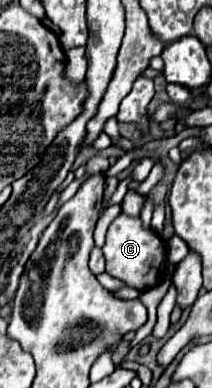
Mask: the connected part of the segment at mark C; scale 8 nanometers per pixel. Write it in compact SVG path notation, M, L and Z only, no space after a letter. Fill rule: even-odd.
M121 213L109 225L103 253L107 259L107 273L123 279L129 287L145 291L145 289L149 289L161 281L159 277L163 275L161 265L165 261L165 243L155 231L143 229L141 219L137 219L137 217L129 217L129 215Z

